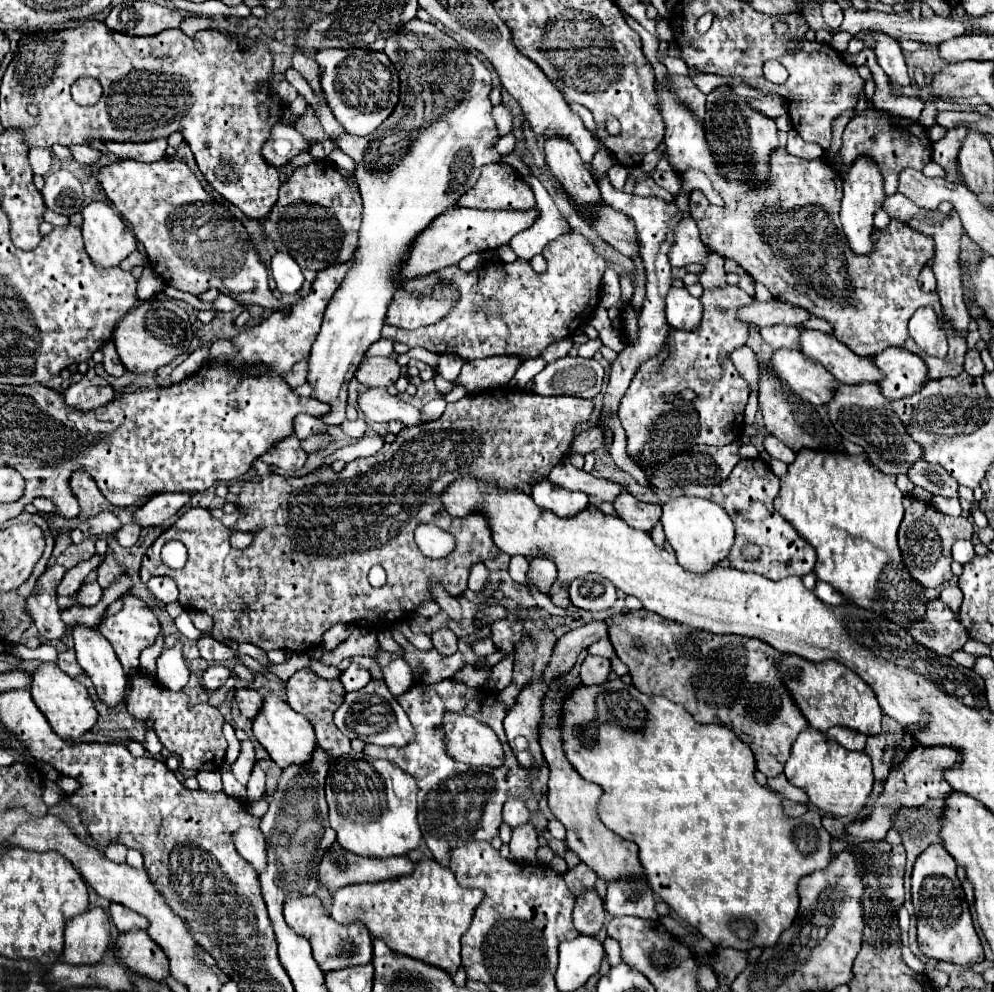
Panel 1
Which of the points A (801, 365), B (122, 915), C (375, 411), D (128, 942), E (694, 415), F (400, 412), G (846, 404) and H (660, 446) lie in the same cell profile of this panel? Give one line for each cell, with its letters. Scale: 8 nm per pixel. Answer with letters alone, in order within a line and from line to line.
A
B
C F
D
E H
G

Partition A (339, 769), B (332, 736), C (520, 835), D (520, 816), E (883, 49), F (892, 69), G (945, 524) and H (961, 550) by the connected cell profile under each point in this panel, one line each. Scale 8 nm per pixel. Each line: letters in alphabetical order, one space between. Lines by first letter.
A
B
C
D
E F
G
H

